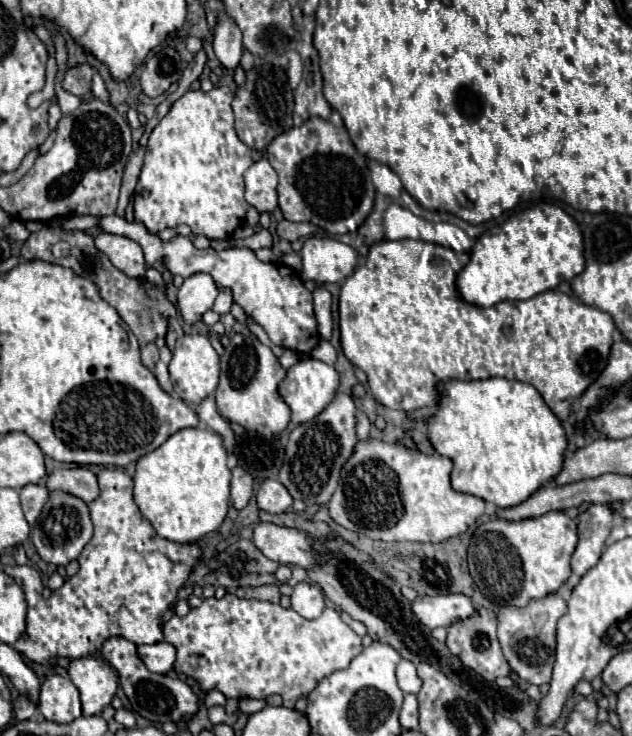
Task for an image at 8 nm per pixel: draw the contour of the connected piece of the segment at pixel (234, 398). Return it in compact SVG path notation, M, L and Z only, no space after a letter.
M233 334L221 356L221 380L217 386L217 410L223 418L241 424L245 430L255 430L261 436L277 436L291 422L291 412L281 400L279 384L285 378L285 368L269 346L261 344L255 334Z

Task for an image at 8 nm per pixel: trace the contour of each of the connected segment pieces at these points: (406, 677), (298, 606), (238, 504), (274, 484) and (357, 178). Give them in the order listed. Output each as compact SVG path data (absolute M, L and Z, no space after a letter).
M401 660L397 666L397 684L405 694L415 694L421 688L421 680L415 672L415 664L409 660Z
M299 582L291 594L291 604L297 614L303 618L317 618L325 610L323 592L309 582Z
M233 468L231 478L231 502L237 510L245 508L249 498L253 496L253 476L245 468Z
M271 478L261 484L255 500L261 510L271 512L271 514L281 514L293 504L293 498L287 492L287 488L279 480L271 480Z
M309 118L301 128L291 128L289 132L277 136L267 148L267 160L279 174L279 206L283 210L283 216L291 222L311 222L327 230L329 234L345 234L349 232L347 220L355 220L355 224L361 226L373 208L375 186L369 176L367 158L357 152L345 128L335 128L323 118Z

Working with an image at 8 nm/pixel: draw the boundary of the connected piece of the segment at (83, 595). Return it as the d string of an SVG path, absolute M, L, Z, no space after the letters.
M103 468L99 478L99 496L89 502L89 514L93 522L93 536L83 548L79 556L79 572L69 578L59 590L55 590L47 600L33 598L33 568L31 566L15 566L11 568L11 576L21 582L21 588L27 598L27 630L15 642L15 650L23 652L29 660L53 666L65 666L67 660L75 660L81 656L95 654L101 644L111 636L125 636L129 642L145 644L145 642L161 642L161 618L167 608L171 608L177 600L177 590L187 582L195 562L203 556L203 548L199 544L177 544L169 542L153 530L149 520L143 518L135 500L133 500L133 480L129 474L117 468Z

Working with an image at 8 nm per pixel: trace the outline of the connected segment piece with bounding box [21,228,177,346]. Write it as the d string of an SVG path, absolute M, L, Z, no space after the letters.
M41 228L39 232L33 232L29 240L23 244L21 256L25 260L43 260L43 262L71 268L75 274L85 276L91 282L95 282L99 286L103 300L107 300L119 312L119 316L137 336L141 346L145 346L147 342L153 342L157 336L165 336L169 316L177 316L175 306L167 300L167 296L157 286L149 284L143 278L125 276L121 270L117 270L111 264L111 260L103 252L95 248L93 238L85 232L65 232L59 228Z

